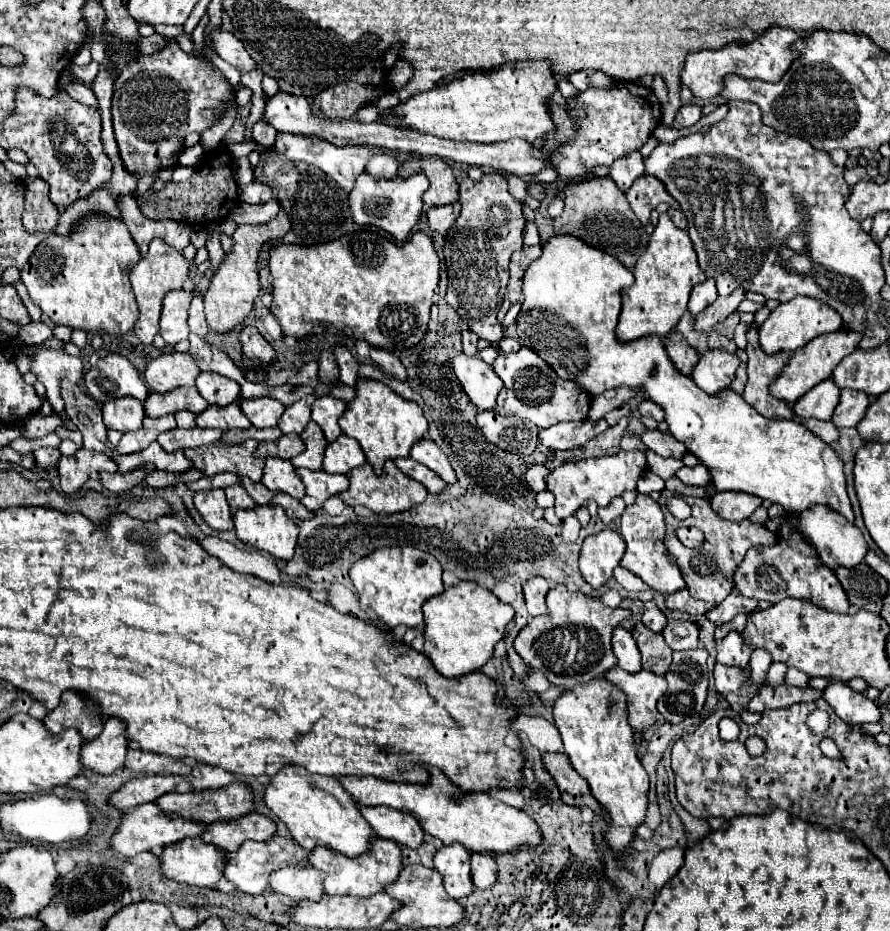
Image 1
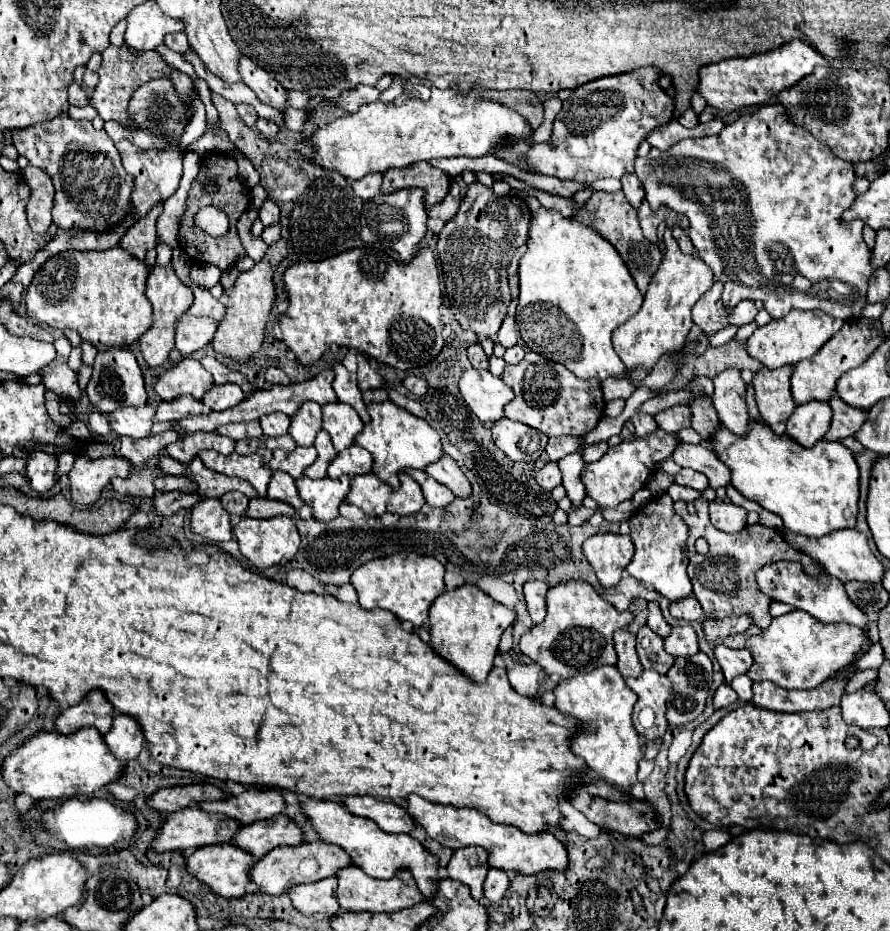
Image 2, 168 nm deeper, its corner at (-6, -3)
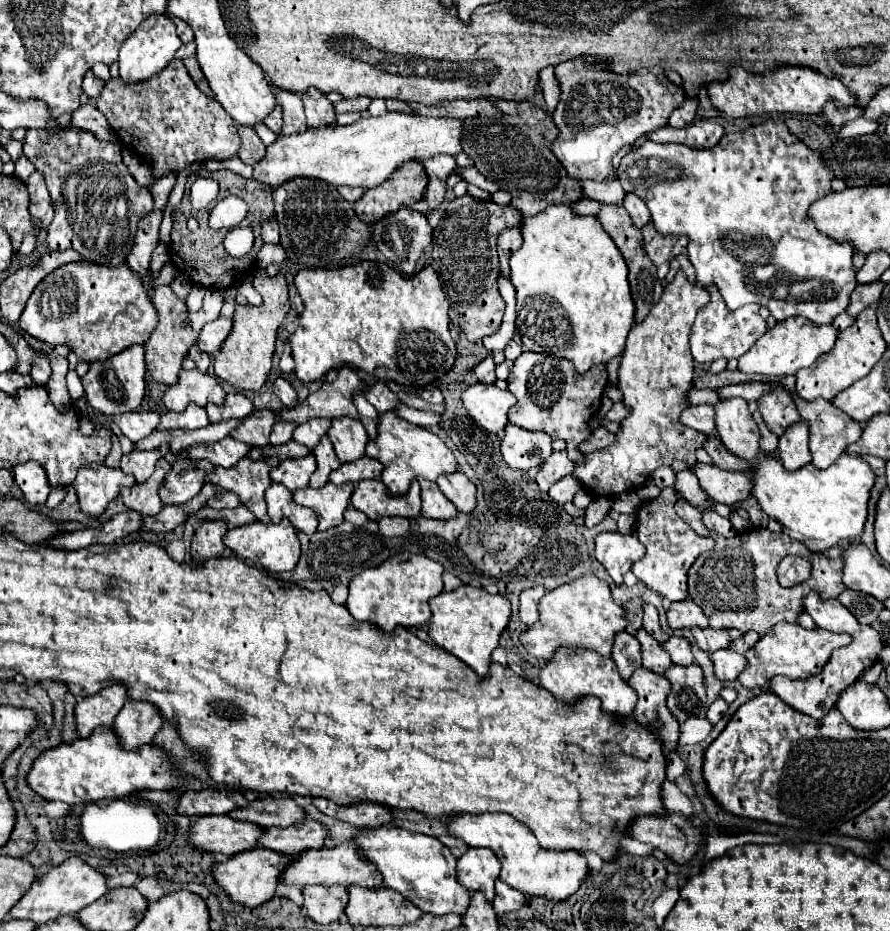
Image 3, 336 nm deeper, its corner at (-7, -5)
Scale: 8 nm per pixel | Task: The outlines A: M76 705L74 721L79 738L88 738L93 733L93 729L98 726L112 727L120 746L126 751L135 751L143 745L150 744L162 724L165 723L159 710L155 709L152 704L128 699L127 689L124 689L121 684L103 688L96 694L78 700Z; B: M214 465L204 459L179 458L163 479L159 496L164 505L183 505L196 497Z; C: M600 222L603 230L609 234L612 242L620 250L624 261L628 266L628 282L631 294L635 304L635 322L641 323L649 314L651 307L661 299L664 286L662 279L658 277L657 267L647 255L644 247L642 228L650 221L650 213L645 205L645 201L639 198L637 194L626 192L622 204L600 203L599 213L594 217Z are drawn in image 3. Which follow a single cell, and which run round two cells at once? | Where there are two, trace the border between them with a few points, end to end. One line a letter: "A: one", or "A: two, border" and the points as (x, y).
A: two, border (128, 699), (114, 718), (112, 726)
B: one
C: two, border (621, 205), (624, 207), (632, 223), (641, 229)

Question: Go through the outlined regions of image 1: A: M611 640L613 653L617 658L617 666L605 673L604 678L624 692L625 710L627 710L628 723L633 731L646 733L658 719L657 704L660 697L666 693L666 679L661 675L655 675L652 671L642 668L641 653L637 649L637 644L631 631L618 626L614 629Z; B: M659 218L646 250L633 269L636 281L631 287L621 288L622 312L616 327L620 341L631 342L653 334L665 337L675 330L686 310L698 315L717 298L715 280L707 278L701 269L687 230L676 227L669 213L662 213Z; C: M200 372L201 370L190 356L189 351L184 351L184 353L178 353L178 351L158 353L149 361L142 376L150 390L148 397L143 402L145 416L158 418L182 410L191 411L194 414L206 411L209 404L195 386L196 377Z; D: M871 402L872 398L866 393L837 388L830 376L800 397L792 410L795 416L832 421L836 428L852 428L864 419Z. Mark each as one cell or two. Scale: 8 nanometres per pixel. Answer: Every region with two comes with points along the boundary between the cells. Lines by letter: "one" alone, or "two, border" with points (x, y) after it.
A: two, border (617, 666), (628, 672), (636, 672), (642, 669)
B: two, border (707, 278), (699, 282), (690, 291), (686, 305), (687, 309)
C: two, border (194, 386), (186, 384), (163, 393), (150, 391)
D: two, border (841, 390), (839, 401), (833, 410), (831, 420)

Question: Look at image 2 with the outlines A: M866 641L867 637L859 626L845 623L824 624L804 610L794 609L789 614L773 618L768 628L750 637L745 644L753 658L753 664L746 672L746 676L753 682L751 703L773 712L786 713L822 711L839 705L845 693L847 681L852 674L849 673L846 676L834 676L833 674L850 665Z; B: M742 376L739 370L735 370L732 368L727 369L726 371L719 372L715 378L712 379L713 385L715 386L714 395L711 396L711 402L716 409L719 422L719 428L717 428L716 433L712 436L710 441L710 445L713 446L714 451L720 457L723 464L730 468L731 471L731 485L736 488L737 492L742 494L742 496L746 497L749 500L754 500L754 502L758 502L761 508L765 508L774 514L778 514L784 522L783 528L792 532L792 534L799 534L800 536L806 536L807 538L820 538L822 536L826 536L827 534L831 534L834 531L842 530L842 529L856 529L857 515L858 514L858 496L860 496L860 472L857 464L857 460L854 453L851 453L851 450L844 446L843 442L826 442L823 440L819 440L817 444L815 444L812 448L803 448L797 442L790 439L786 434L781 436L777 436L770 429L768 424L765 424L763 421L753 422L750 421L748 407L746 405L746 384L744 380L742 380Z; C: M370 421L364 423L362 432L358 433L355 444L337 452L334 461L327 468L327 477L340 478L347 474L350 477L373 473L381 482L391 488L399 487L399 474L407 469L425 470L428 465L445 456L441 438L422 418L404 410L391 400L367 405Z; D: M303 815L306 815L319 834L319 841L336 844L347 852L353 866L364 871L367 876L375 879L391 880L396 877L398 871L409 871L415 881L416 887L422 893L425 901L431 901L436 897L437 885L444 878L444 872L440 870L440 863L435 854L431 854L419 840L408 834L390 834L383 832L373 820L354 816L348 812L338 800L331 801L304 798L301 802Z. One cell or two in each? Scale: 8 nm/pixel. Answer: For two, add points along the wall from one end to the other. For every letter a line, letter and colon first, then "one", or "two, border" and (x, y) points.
A: two, border (833, 675), (828, 676), (815, 687), (809, 689), (781, 687), (765, 679), (753, 683)
B: two, border (751, 421), (748, 424), (745, 436), (738, 436), (721, 425)
C: two, border (355, 443), (363, 447), (371, 456), (371, 472)
D: one

